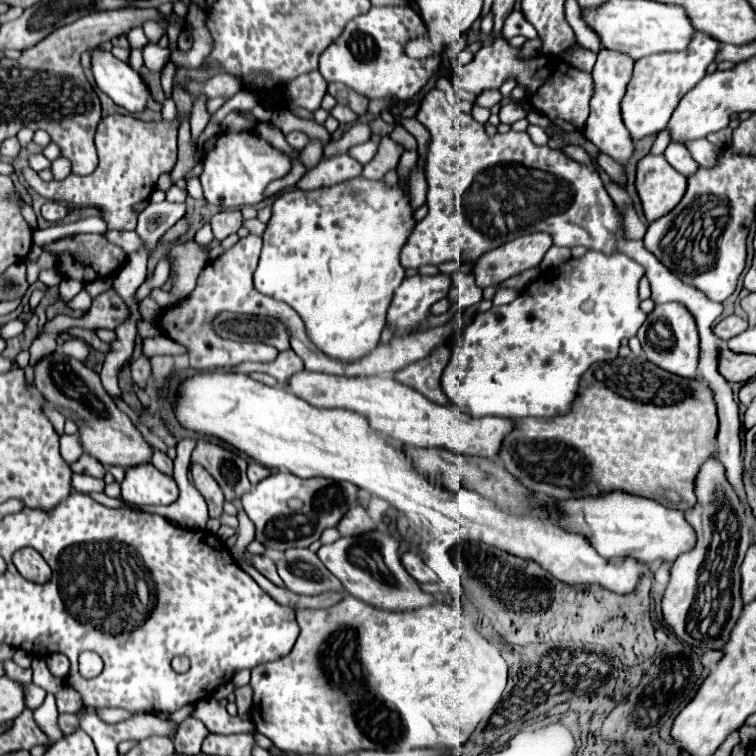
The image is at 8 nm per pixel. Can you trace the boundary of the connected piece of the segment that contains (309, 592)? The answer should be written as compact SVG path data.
M293 548L277 560L277 572L285 586L303 596L315 596L327 590L343 590L339 580L323 566L323 562L309 548Z

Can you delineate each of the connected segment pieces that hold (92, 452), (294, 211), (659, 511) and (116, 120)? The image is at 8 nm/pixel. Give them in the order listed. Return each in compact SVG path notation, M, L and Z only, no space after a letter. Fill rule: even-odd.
M59 348L49 356L37 360L33 370L35 370L35 386L39 388L39 392L43 392L47 402L79 424L81 444L89 456L97 458L105 466L121 466L121 468L151 462L153 446L143 438L143 434L137 430L131 418L115 406L111 396L105 392L97 372L87 368L83 362L65 356Z
M351 178L313 192L291 188L273 202L273 216L267 222L263 252L255 270L255 288L287 302L301 316L309 340L323 354L347 364L357 362L379 344L393 290L405 278L405 268L399 264L399 248L413 226L409 196L399 186L385 188L383 182Z
M609 492L601 498L575 498L559 504L565 514L563 526L571 532L581 532L595 544L595 550L605 556L631 556L641 562L673 562L679 554L691 552L695 548L695 530L685 520L685 514L675 508L667 508L657 500Z
M111 114L101 118L97 132L95 132L95 148L99 154L99 166L95 168L93 174L89 176L77 176L71 174L65 180L57 182L43 182L39 174L31 168L23 168L23 178L29 184L31 190L35 190L39 196L45 196L47 200L57 200L57 202L69 202L75 204L77 208L95 208L101 212L101 218L107 222L107 230L135 230L137 226L137 212L135 204L147 202L155 190L155 182L161 172L169 172L175 162L177 162L177 128L179 120L175 122L143 122L133 116L123 116L123 114Z

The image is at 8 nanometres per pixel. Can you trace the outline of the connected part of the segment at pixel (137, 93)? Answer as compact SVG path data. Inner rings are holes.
M93 52L93 76L99 90L131 114L145 112L149 100L153 100L141 76L111 52Z

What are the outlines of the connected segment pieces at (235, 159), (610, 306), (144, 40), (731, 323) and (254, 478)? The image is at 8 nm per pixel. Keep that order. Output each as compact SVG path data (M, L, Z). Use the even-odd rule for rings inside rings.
M227 132L227 136L221 136L215 144L215 148L209 152L209 162L203 162L203 174L199 176L201 186L203 186L203 194L205 200L209 204L215 206L223 206L223 208L241 208L241 206L251 206L251 204L259 204L265 200L265 188L277 180L283 178L291 168L291 160L277 152L275 148L271 148L263 138L259 138L253 132Z
M587 250L581 258L571 258L565 264L539 274L523 294L505 306L493 306L489 312L477 312L467 326L463 338L453 346L451 362L443 372L443 390L465 414L473 418L503 416L503 418L553 418L571 412L579 398L583 374L595 362L613 360L623 338L633 338L645 322L645 312L639 308L639 280L645 268L625 252L613 254Z
M133 28L133 30L127 34L127 38L129 38L129 44L131 44L133 48L143 48L145 44L149 44L149 38L145 36L143 28Z
M731 314L731 316L723 318L723 320L713 328L713 334L715 334L717 338L721 338L723 342L727 342L727 340L731 340L733 336L741 334L743 330L747 330L747 322L745 322L743 318L739 318L737 314Z
M249 460L247 474L249 474L249 480L251 480L251 484L257 484L259 480L267 478L267 476L271 474L271 470L269 470L267 466L263 466L263 464L259 464L259 462L255 462L255 460Z

